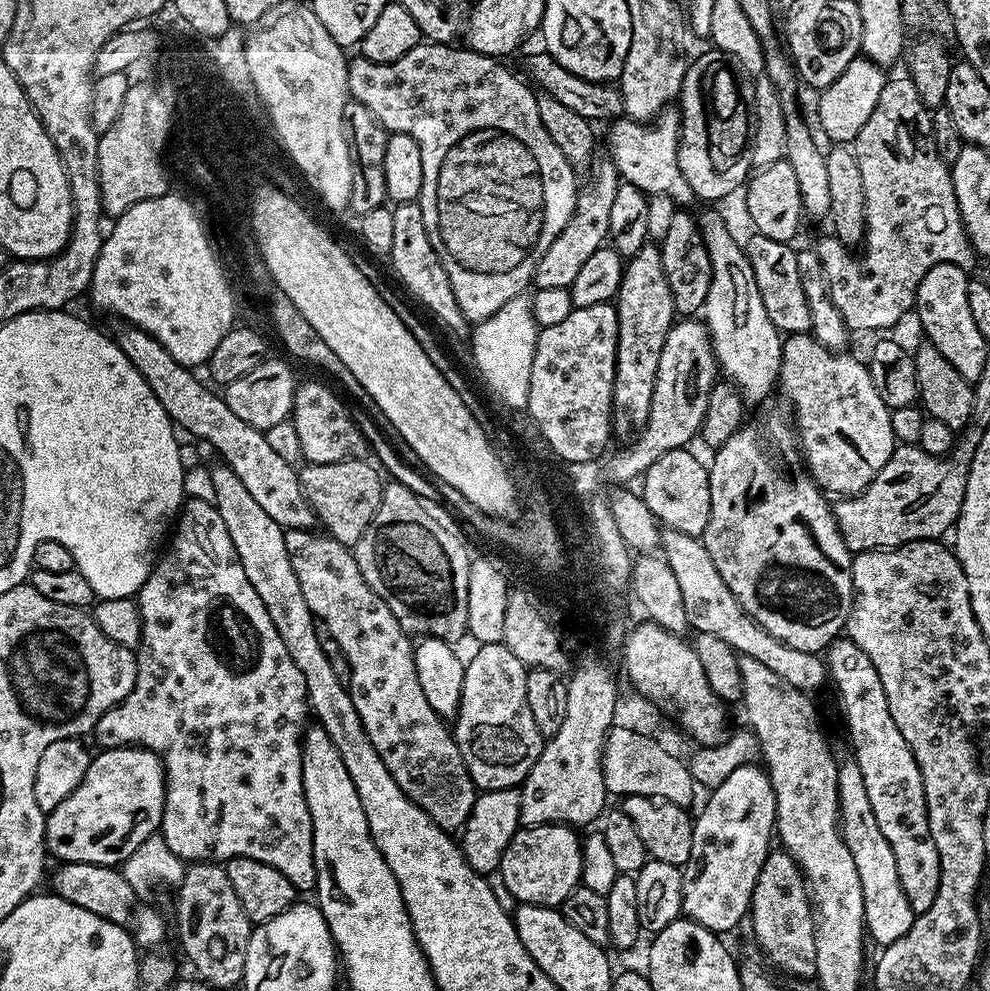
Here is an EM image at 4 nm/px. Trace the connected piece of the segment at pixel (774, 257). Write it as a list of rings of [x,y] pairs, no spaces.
[[[752,234],[748,244],[746,240],[750,270],[754,270],[754,282],[758,282],[762,306],[766,306],[766,314],[776,329],[788,336],[812,331],[810,302],[806,300],[806,290],[802,288],[802,274],[798,274],[797,249],[792,247],[791,243],[783,244],[759,234]]]

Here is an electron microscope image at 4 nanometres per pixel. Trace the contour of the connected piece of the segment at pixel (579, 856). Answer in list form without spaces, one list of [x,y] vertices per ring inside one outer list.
[[[546,824],[538,825],[536,827],[521,827],[514,834],[514,838],[510,838],[510,846],[506,846],[506,850],[502,854],[502,862],[498,869],[498,875],[504,879],[506,886],[510,890],[510,894],[520,904],[540,904],[544,908],[556,908],[566,897],[578,887],[581,887],[580,875],[584,869],[584,845],[581,837],[578,835],[575,827],[569,827],[567,824]]]

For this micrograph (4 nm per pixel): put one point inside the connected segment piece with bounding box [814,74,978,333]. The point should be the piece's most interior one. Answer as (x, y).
(913, 223)

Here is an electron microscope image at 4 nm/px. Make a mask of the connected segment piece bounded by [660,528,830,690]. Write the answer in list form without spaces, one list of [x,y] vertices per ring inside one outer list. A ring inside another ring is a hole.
[[[673,528],[661,531],[660,548],[664,561],[674,570],[674,579],[682,590],[682,606],[686,608],[689,629],[706,634],[715,634],[722,642],[730,642],[730,646],[740,656],[749,656],[762,666],[770,666],[778,678],[790,682],[790,686],[813,690],[820,688],[829,679],[827,663],[817,653],[806,650],[794,650],[794,646],[786,646],[774,634],[767,632],[754,618],[745,614],[744,608],[730,594],[730,586],[722,582],[722,574],[718,574],[718,566],[710,559],[703,539],[679,532]]]

